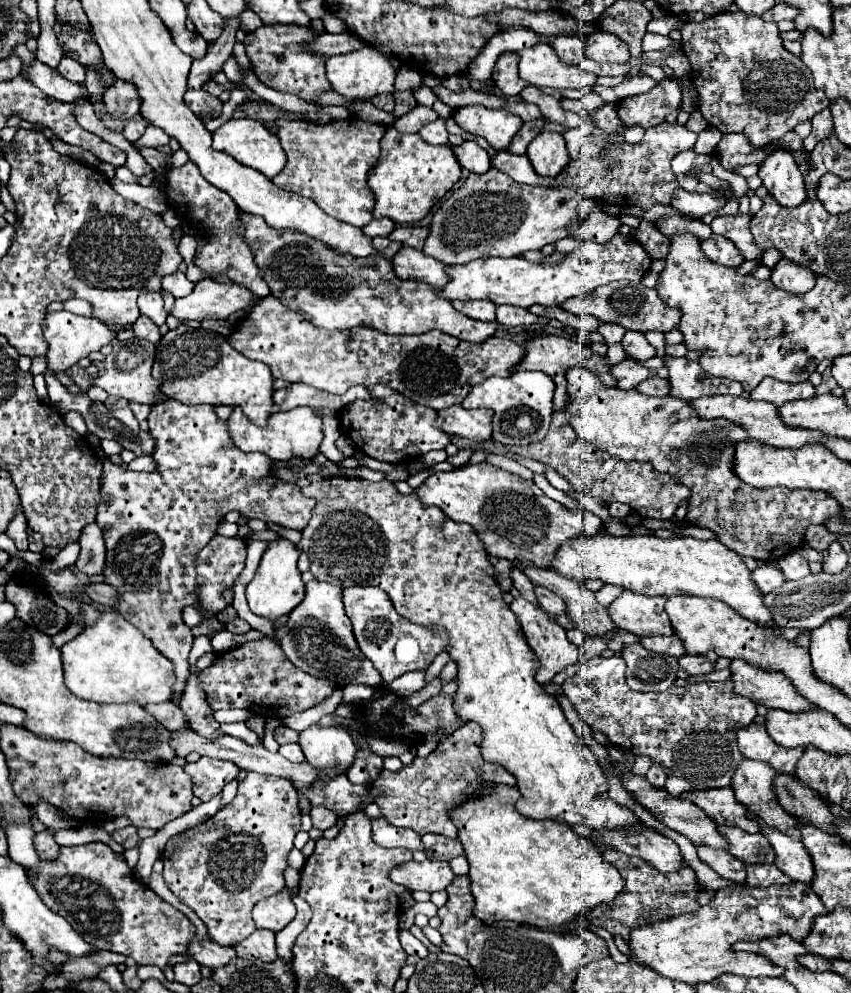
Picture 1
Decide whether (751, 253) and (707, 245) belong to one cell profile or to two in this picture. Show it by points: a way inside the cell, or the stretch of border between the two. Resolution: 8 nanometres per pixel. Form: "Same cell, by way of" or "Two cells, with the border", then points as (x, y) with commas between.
Two cells, with the border (713, 233), (719, 234), (720, 236), (728, 238), (728, 240), (734, 242), (734, 244), (738, 247), (738, 250), (740, 250), (745, 259)

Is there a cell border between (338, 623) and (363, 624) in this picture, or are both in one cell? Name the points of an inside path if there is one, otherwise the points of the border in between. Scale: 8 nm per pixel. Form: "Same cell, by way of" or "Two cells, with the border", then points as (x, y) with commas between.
Two cells, with the border (343, 589), (343, 603), (346, 614), (352, 623), (356, 642), (364, 656), (372, 661), (374, 668), (380, 673), (383, 683)

